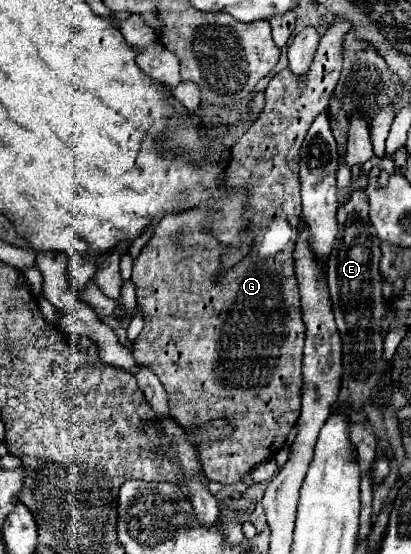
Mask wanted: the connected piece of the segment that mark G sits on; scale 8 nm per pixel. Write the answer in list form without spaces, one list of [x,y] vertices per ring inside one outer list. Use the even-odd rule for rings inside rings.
[[[334,16],[326,34],[320,38],[310,72],[304,78],[296,78],[290,70],[278,72],[266,88],[266,104],[258,120],[232,146],[226,168],[226,184],[228,188],[250,190],[246,208],[246,218],[250,220],[254,234],[250,254],[222,276],[216,276],[220,266],[220,246],[206,230],[202,230],[206,224],[206,210],[196,208],[162,218],[154,228],[154,236],[134,260],[132,282],[136,284],[138,308],[144,318],[144,328],[136,338],[136,348],[132,348],[136,362],[140,366],[148,366],[160,378],[170,400],[170,414],[184,428],[196,428],[216,418],[228,418],[236,426],[232,436],[220,442],[204,444],[204,450],[200,450],[202,470],[210,482],[236,484],[252,470],[252,466],[274,458],[300,416],[302,348],[306,326],[300,320],[300,294],[292,258],[300,222],[298,154],[310,124],[316,114],[326,110],[328,98],[338,84],[342,70],[342,40],[350,28],[352,24],[346,18]],[[170,236],[178,238],[182,248],[170,246]]]

